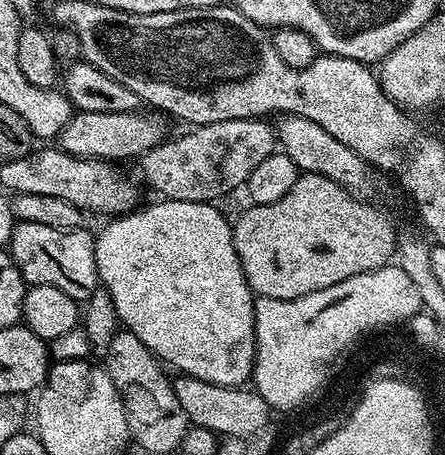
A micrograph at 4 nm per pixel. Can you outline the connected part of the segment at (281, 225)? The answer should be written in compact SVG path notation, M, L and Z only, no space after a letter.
M301 173L294 188L290 188L282 200L261 206L249 205L249 210L240 219L235 219L232 239L253 295L274 300L294 300L298 296L342 284L342 280L355 274L389 265L398 249L398 226L372 205L376 204L356 198L334 180L310 173Z

